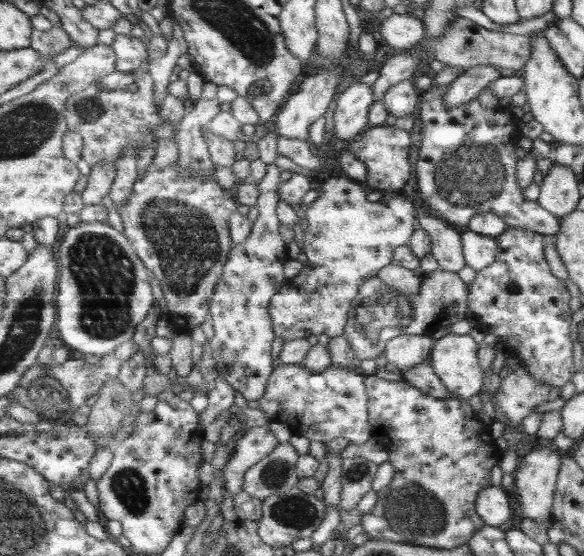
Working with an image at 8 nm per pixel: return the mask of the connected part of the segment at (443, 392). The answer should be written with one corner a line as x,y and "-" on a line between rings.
431,361
417,364
407,371
400,371
403,379
409,382
411,386
419,388
421,392
429,394
433,397
438,397
443,400
447,398
455,398
455,396
447,389
441,377
436,374
435,367

